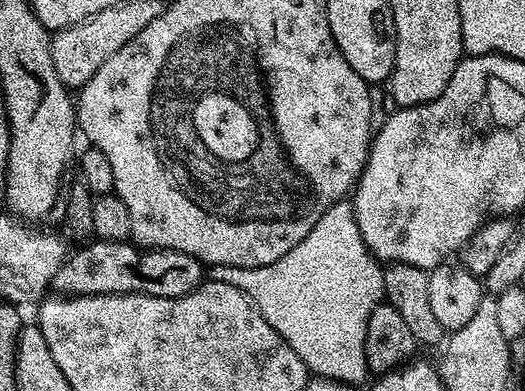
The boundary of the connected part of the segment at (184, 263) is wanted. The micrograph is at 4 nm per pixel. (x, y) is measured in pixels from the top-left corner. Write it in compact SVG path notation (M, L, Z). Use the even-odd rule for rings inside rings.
M91 240L67 257L53 281L53 289L62 296L80 294L147 294L161 298L179 298L190 294L204 281L203 263L175 250L151 250L133 241Z

